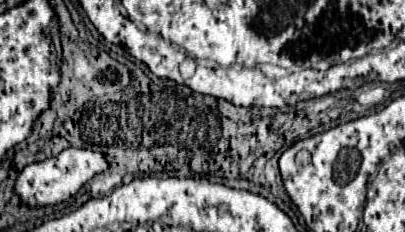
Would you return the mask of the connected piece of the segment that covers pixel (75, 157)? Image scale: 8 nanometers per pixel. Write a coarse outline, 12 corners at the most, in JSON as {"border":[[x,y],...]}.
{"border":[[68,147],[24,167],[16,193],[56,205],[108,167],[96,151]]}

